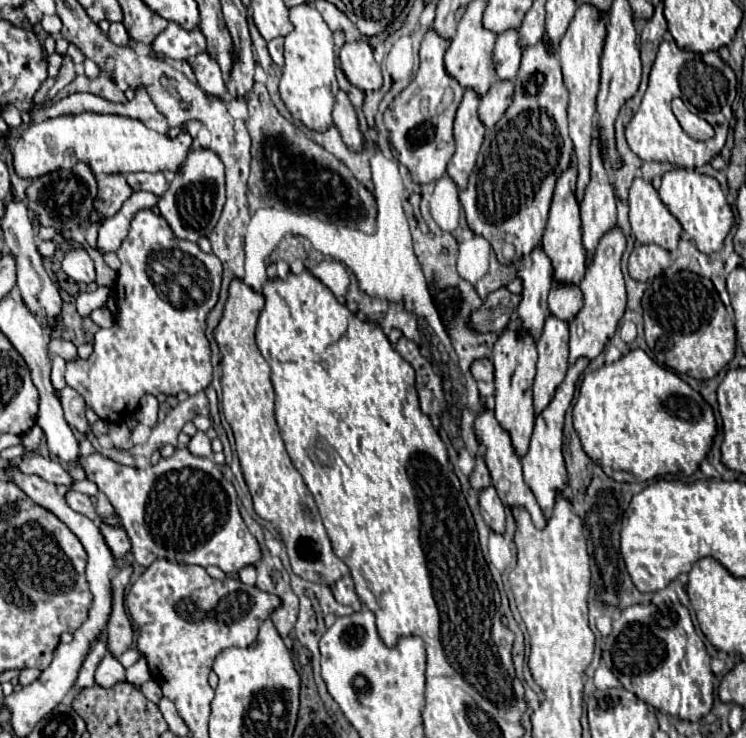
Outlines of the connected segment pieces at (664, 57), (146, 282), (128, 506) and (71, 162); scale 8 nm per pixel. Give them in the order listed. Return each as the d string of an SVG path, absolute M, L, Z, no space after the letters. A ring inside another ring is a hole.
M661 42L657 60L648 77L647 92L643 96L643 102L637 114L631 118L631 122L625 128L627 144L639 158L669 162L681 168L695 168L695 166L707 164L713 156L721 152L721 148L725 146L725 136L727 136L727 120L721 114L709 72L711 68L703 62L701 54L679 50L675 42ZM675 96L683 98L683 102L699 116L703 116L703 112L715 112L715 116L709 116L711 118L709 124L715 128L715 136L711 140L697 142L685 136L683 128L677 124L677 118L673 116L673 110L671 110L671 98Z
M139 210L133 216L129 234L121 242L117 256L121 260L121 270L115 284L119 290L119 320L115 320L111 328L99 328L89 360L67 362L65 370L67 386L77 390L83 396L87 408L95 410L97 416L107 422L131 418L145 394L177 394L181 390L195 394L211 384L211 350L205 338L205 318L219 298L223 272L221 260L215 254L203 252L189 240L179 240L171 232L169 224L151 210Z
M175 448L173 456L143 470L123 466L97 452L89 458L81 456L79 464L119 514L139 566L147 568L173 552L173 562L217 566L227 576L235 576L241 568L261 560L261 548L239 514L235 488L213 460L193 456L187 448Z
M83 112L75 116L59 116L31 124L13 142L13 166L21 178L37 178L53 170L71 170L77 162L91 166L95 174L131 174L131 172L167 172L175 174L183 168L193 138L181 132L175 138L147 128L141 120L123 116Z

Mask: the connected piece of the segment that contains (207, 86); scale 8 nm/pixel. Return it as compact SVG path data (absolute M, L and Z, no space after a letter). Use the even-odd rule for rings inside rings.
M207 52L195 56L195 60L189 60L189 64L193 66L193 72L195 72L195 76L197 76L199 86L201 86L207 94L211 94L211 96L215 96L215 98L223 98L223 96L227 94L225 78L223 78L219 66L215 64L215 60L213 60Z

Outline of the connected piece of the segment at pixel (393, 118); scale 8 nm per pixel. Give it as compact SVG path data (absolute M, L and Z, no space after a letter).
M433 28L427 30L421 42L419 58L421 66L413 78L413 82L389 104L385 112L385 126L389 130L391 146L395 148L395 156L401 156L401 164L407 166L411 178L417 184L427 184L439 180L445 174L445 166L453 154L453 118L457 106L463 98L463 86L447 72L443 56L449 48L451 38L439 36Z

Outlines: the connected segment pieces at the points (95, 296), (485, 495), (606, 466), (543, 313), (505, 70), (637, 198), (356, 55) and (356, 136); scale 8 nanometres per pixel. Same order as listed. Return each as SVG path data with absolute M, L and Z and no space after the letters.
M97 288L93 292L83 292L79 294L77 298L77 312L82 317L87 317L93 310L101 308L107 300L107 294L109 294L109 288Z
M493 486L481 490L479 504L481 504L481 516L489 526L489 530L495 534L505 534L505 508Z
M631 350L621 360L585 374L573 406L573 426L585 454L617 482L645 482L657 476L691 476L711 450L715 416L703 396L675 372L655 364L643 350Z
M537 246L525 260L521 260L517 278L523 282L523 294L513 324L515 328L527 328L539 338L543 320L549 316L547 294L553 284L553 266L543 246Z
M511 28L507 32L501 32L497 36L495 42L495 70L497 76L501 80L513 80L517 70L519 70L519 62L523 56L523 46L519 44L519 32L517 28Z
M637 178L629 188L629 222L639 244L657 244L669 252L677 250L681 224L647 180Z
M367 40L345 42L345 46L339 50L339 66L347 80L363 92L379 90L383 84L381 68L373 58L373 50Z
M339 90L335 106L333 106L333 124L337 126L337 130L341 132L343 142L347 144L347 148L351 152L359 152L365 146L365 138L359 130L359 122L357 122L357 114L353 104L349 102L347 94Z

